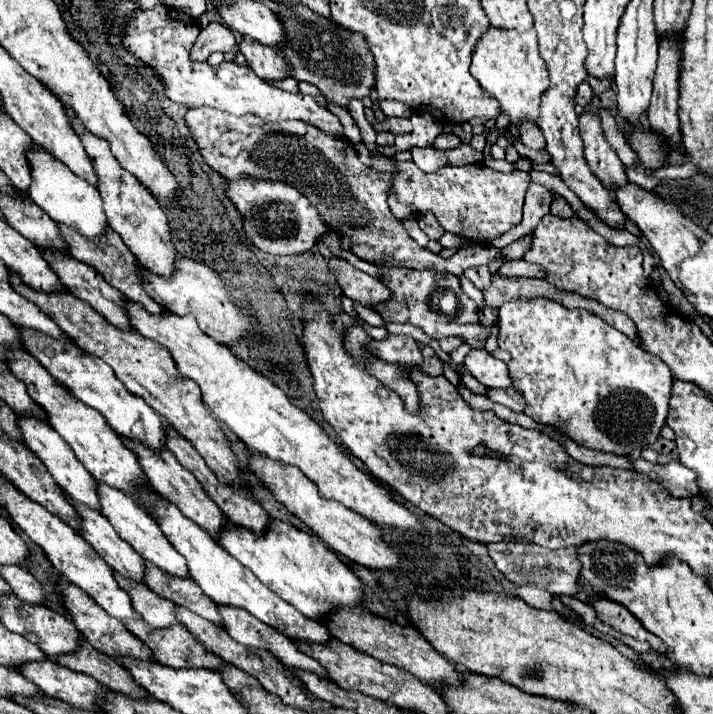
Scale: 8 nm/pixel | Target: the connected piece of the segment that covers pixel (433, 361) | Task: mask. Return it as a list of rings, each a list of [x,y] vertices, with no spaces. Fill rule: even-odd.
[[[424,358],[420,370],[428,376],[442,376],[442,360],[440,358]]]

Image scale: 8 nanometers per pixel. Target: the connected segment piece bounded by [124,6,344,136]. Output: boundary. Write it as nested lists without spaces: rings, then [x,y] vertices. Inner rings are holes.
[[[156,6],[152,10],[138,10],[130,16],[130,26],[124,36],[124,46],[140,58],[144,64],[150,64],[156,74],[162,78],[166,86],[166,96],[172,102],[196,108],[196,106],[210,106],[234,116],[258,116],[264,122],[282,122],[282,120],[302,120],[312,124],[328,134],[344,136],[344,126],[330,110],[320,106],[312,96],[304,96],[300,92],[292,94],[280,90],[272,84],[266,84],[248,66],[238,66],[236,62],[222,62],[220,66],[210,66],[208,62],[194,62],[190,58],[190,48],[194,46],[200,34],[200,24],[196,18],[188,16],[186,12]]]

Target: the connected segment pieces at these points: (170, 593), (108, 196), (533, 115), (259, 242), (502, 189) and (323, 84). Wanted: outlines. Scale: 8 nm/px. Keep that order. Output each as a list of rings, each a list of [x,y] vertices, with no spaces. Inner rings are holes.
[[[146,562],[146,586],[152,592],[156,592],[158,596],[172,600],[176,606],[184,606],[184,608],[196,612],[198,616],[214,622],[216,626],[226,628],[214,600],[210,596],[206,596],[192,578],[170,576],[168,572],[162,572],[162,570],[154,568],[154,564]]]
[[[74,116],[70,118],[70,122],[72,122],[74,130],[80,132],[82,140],[84,140],[84,148],[86,148],[88,156],[92,158],[94,170],[100,178],[98,190],[100,190],[102,200],[104,200],[104,210],[106,210],[106,216],[110,220],[110,228],[122,236],[124,244],[130,248],[130,252],[136,256],[136,260],[146,270],[150,270],[156,276],[170,278],[176,270],[174,268],[176,248],[172,242],[172,234],[170,234],[170,226],[168,226],[168,218],[166,218],[164,210],[160,208],[156,198],[136,180],[136,176],[132,176],[128,170],[124,170],[118,164],[118,160],[110,152],[110,146],[106,144],[106,140],[90,136],[86,132],[86,128],[82,128],[78,124],[78,120],[74,120]]]
[[[488,28],[486,36],[476,44],[472,54],[472,76],[480,82],[488,96],[494,96],[500,110],[510,116],[512,126],[522,122],[536,122],[540,112],[540,98],[550,86],[546,64],[538,54],[538,40],[534,30],[500,30]]]
[[[236,180],[226,182],[228,196],[244,218],[246,236],[254,246],[268,254],[296,254],[310,250],[320,234],[326,232],[326,222],[318,216],[316,208],[306,202],[306,196],[296,188],[282,182],[264,180]]]
[[[372,154],[372,168],[380,172],[392,174],[392,190],[396,194],[396,200],[404,206],[408,206],[414,214],[422,216],[426,212],[432,212],[440,226],[446,232],[452,232],[464,240],[472,240],[472,244],[486,244],[492,246],[494,240],[498,240],[504,232],[512,230],[522,222],[522,204],[526,190],[532,182],[528,172],[514,170],[514,172],[498,172],[494,168],[488,168],[486,164],[466,164],[466,166],[444,166],[432,174],[422,172],[412,160],[398,162],[394,158],[388,158],[384,154]]]
[[[282,2],[278,6],[278,16],[282,16],[282,22],[290,32],[290,48],[286,48],[284,54],[294,64],[292,78],[318,86],[328,100],[344,108],[350,98],[364,98],[370,94],[374,88],[374,62],[370,60],[370,52],[366,52],[362,36],[338,28],[338,24],[314,14],[302,4]]]

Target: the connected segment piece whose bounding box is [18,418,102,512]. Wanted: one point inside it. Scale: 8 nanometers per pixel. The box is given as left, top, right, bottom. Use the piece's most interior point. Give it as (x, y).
(72, 477)

